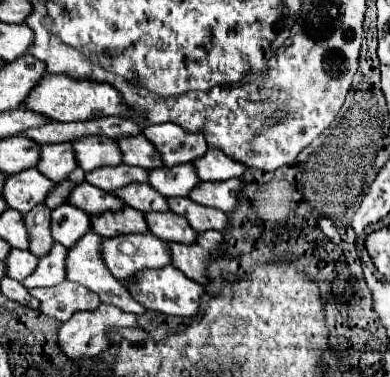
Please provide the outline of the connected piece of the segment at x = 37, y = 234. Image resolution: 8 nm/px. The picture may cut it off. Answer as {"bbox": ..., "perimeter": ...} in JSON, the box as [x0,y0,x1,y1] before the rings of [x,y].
{"bbox":[24,205,52,257],"perimeter":[[[36,205],[32,211],[24,213],[24,225],[28,227],[30,247],[28,251],[36,257],[42,257],[52,247],[52,235],[50,235],[50,209],[46,205]]]}

